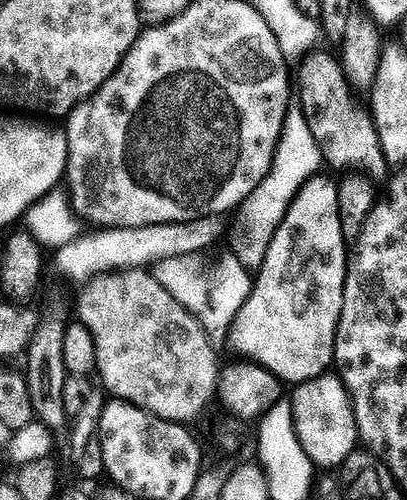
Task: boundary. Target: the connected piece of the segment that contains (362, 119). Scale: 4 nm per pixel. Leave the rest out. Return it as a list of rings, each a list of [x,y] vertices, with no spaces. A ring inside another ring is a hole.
[[[326,51],[310,54],[302,63],[300,83],[300,107],[305,116],[310,118],[312,134],[321,148],[323,162],[334,169],[375,164],[381,157],[380,147],[376,144],[375,125],[371,114],[354,101],[341,62]]]

